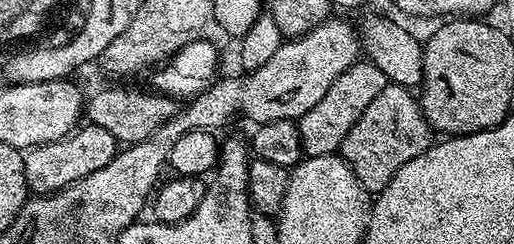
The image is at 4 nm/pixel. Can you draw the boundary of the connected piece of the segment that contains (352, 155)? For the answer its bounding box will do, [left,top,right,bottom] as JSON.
[338,84,434,195]

